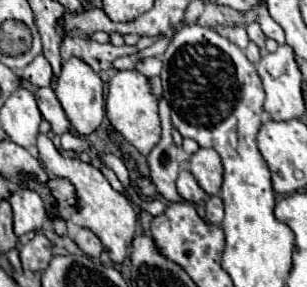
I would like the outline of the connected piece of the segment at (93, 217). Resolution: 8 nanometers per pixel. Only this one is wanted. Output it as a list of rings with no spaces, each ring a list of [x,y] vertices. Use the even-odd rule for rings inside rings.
[[[38,135],[36,147],[38,147],[40,161],[44,163],[46,171],[52,177],[68,179],[76,189],[76,203],[74,207],[70,207],[70,221],[94,231],[102,239],[110,259],[114,263],[122,263],[130,251],[130,243],[136,233],[136,213],[132,205],[128,203],[128,199],[110,187],[108,179],[102,175],[100,169],[80,161],[78,157],[64,157],[46,135]]]

